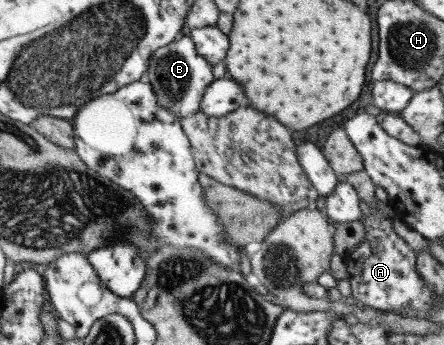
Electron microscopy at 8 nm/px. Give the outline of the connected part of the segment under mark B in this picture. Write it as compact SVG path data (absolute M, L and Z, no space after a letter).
M184 31L170 43L153 50L143 78L151 85L158 105L178 118L188 117L199 111L202 94L214 79L211 66L196 53L193 41Z

